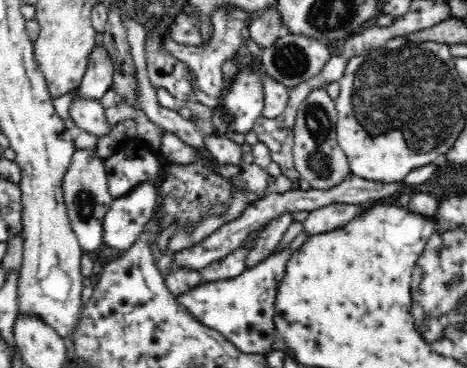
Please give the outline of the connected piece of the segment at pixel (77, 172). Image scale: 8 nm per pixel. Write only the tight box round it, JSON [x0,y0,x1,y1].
[63,150,113,252]

